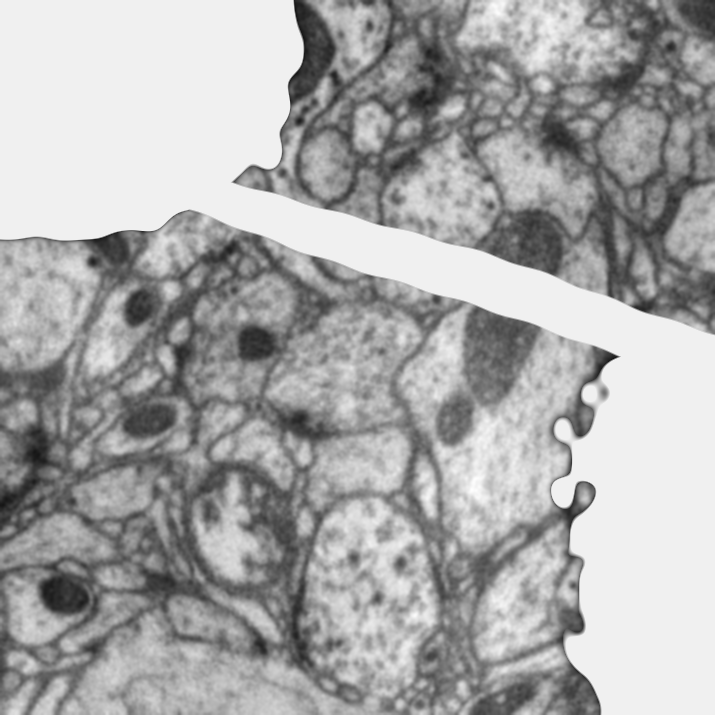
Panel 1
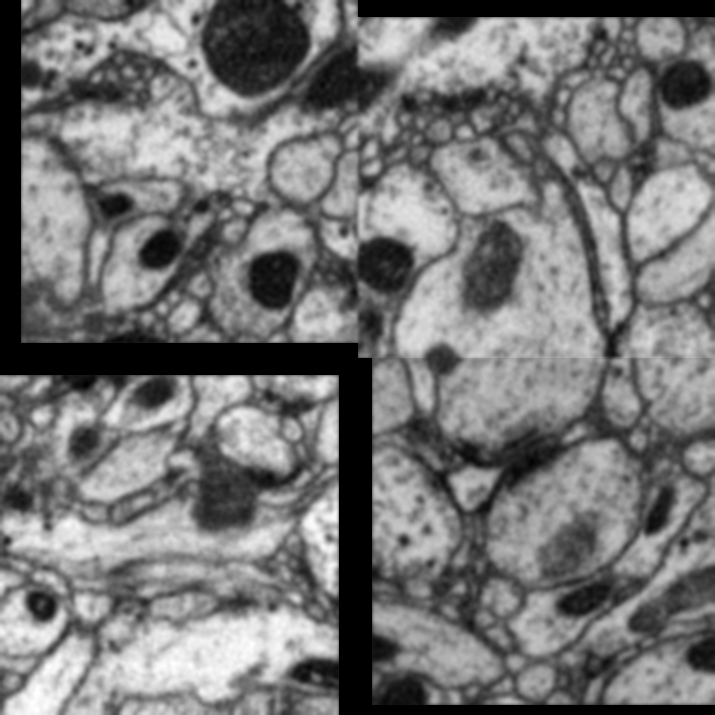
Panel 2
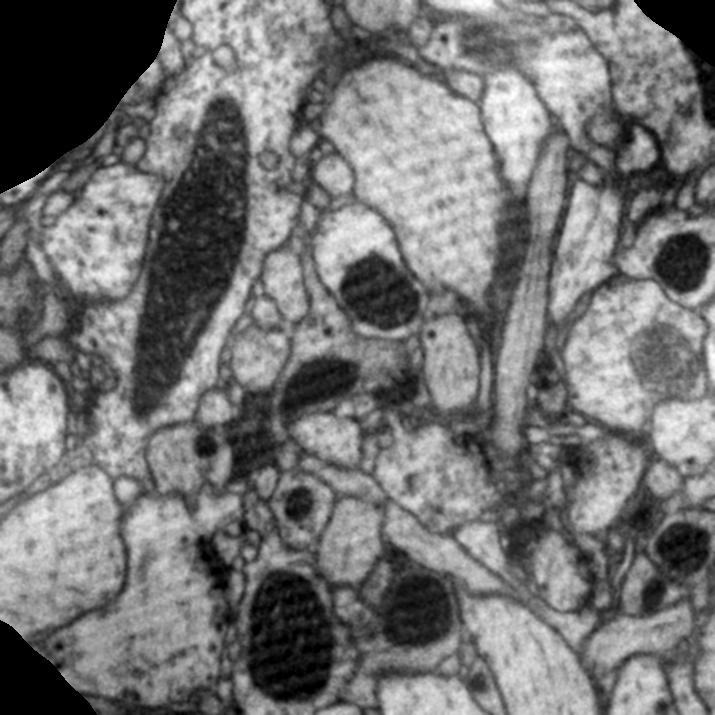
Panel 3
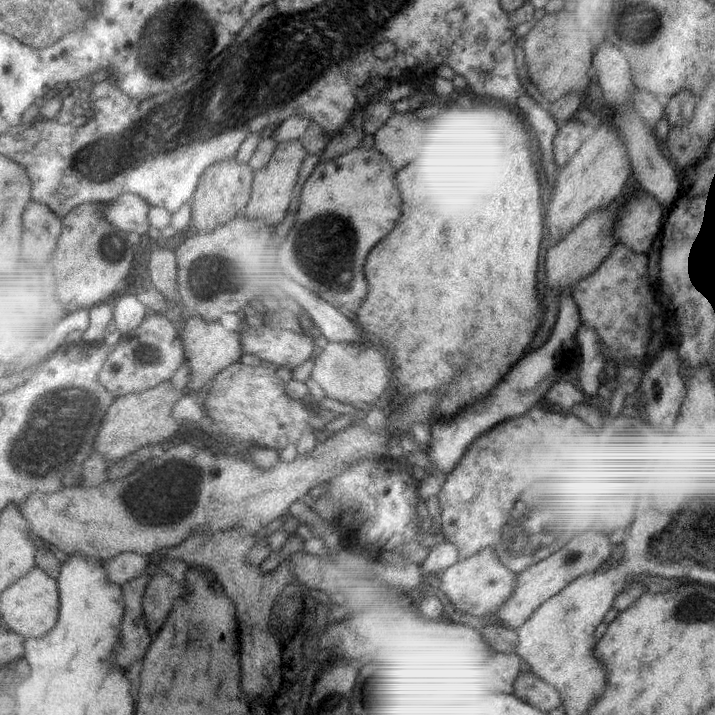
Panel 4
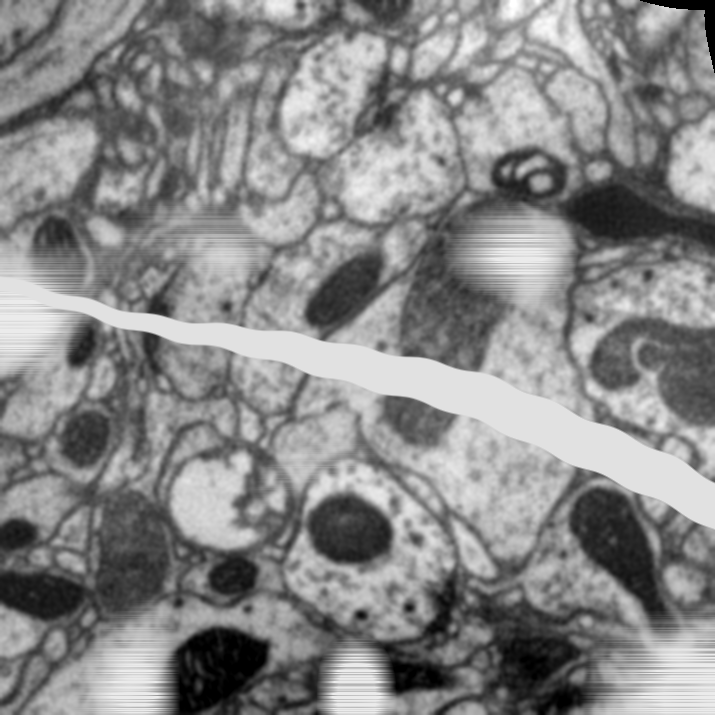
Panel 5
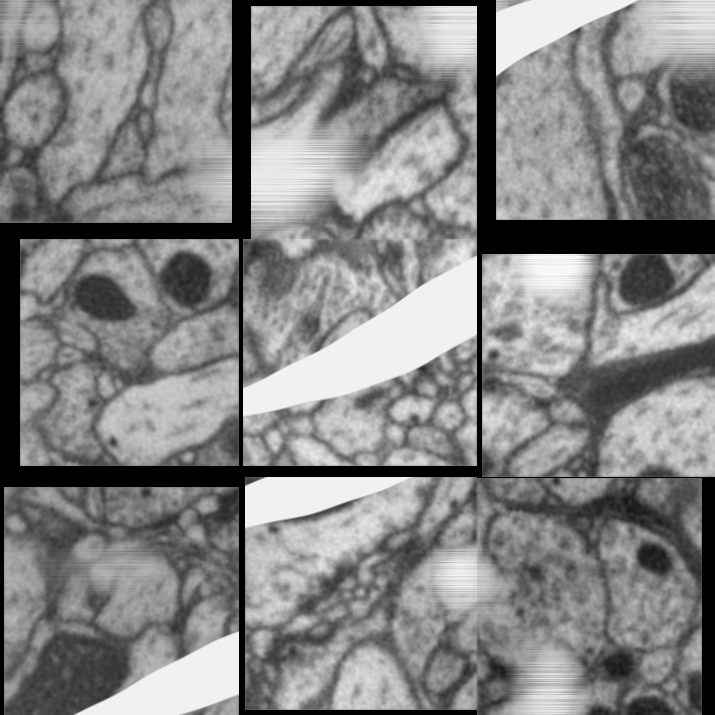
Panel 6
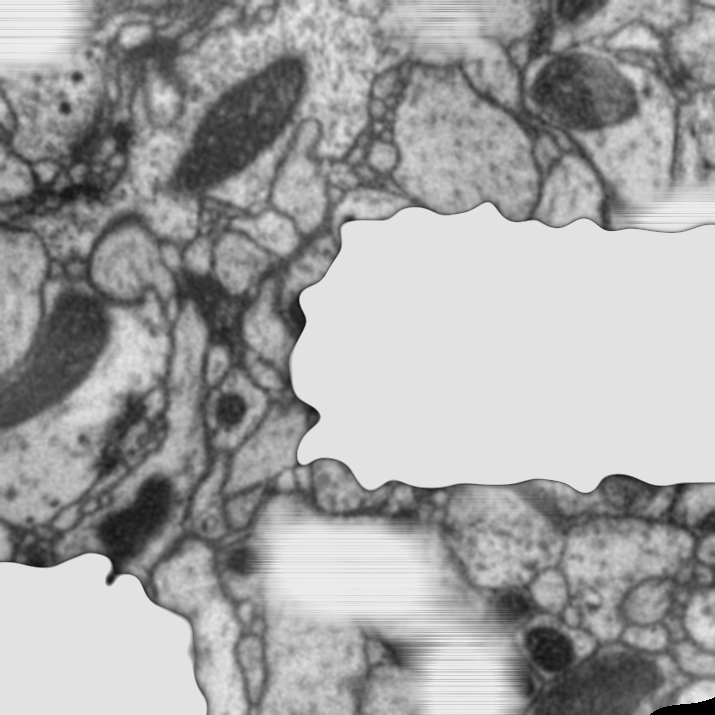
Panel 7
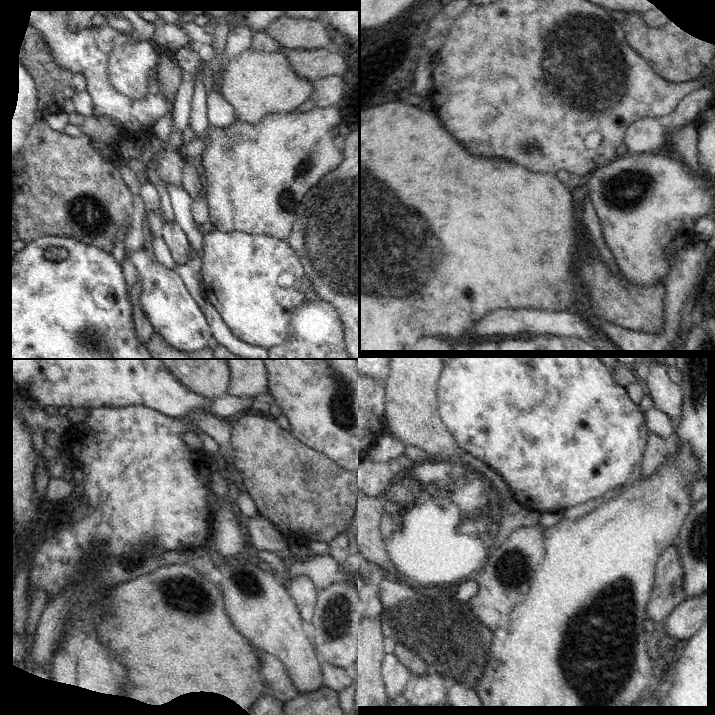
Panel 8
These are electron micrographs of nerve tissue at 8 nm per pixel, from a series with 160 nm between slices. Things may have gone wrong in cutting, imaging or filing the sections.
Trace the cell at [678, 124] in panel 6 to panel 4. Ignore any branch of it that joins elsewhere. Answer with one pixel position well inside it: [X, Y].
[675, 41]

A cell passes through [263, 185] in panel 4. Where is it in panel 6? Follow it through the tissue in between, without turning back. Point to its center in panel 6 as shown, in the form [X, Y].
[350, 421]

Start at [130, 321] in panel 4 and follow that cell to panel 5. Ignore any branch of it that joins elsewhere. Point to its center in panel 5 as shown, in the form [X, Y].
[104, 376]

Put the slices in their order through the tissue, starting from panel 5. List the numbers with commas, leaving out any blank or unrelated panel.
5, 8, 1, 2, 4, 3, 7, 6

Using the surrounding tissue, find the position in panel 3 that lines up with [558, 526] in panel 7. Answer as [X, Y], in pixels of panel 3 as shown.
[642, 426]

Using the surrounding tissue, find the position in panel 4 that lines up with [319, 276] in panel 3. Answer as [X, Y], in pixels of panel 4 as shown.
[310, 196]

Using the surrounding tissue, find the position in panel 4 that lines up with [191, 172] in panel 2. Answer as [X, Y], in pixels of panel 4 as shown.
[119, 187]

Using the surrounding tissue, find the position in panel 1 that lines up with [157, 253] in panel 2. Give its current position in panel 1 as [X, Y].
[159, 293]

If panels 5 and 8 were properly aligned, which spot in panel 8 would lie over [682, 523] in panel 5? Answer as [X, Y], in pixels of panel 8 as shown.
[679, 129]

